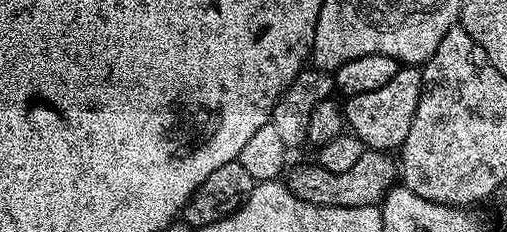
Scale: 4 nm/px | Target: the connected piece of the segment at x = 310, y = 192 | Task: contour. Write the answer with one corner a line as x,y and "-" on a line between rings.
367,151
347,171
327,171
327,167
316,163
297,165
294,169
292,166
287,173
287,184
294,195
312,205
327,207
377,205
395,181
395,161
389,157
392,156
385,151

